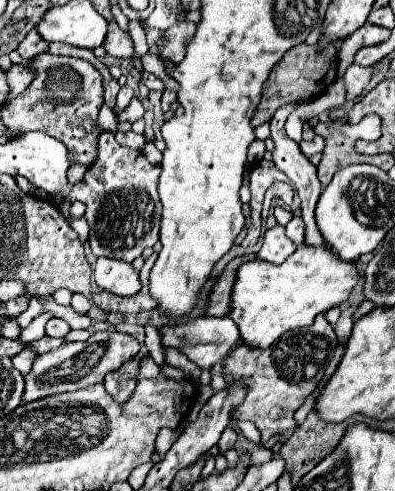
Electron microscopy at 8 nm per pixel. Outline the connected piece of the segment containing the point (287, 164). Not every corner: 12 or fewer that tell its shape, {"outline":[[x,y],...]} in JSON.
{"outline":[[290,102],[270,120],[272,162],[294,182],[302,200],[306,244],[324,244],[314,208],[322,184],[316,166],[286,136]]}

